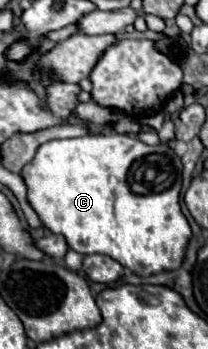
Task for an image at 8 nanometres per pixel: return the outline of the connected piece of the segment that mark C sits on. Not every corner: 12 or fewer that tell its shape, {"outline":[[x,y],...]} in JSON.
{"outline":[[56,139],[24,165],[42,225],[142,277],[192,231],[168,145]]}

